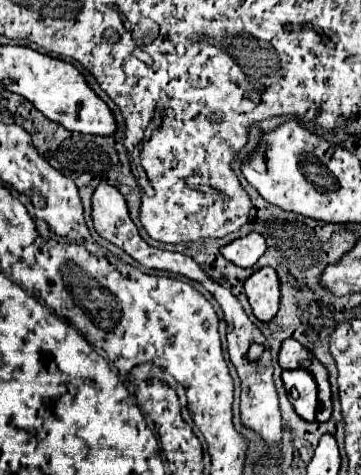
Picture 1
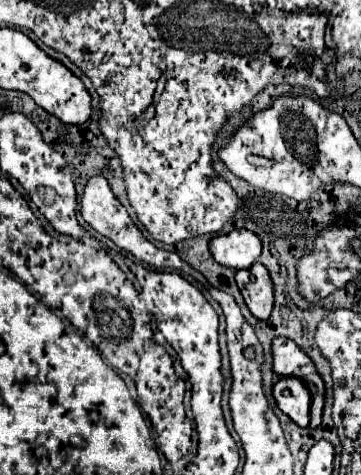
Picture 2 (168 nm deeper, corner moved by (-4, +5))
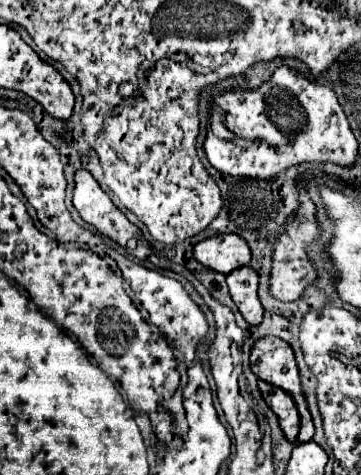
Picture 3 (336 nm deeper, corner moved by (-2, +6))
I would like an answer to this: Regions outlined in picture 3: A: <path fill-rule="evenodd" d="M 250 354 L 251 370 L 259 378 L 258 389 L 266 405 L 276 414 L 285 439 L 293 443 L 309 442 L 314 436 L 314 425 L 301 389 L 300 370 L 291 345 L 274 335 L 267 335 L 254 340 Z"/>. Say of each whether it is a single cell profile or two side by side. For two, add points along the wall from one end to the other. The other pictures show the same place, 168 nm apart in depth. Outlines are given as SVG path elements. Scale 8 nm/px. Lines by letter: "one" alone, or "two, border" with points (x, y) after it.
A: two, border (259, 379), (284, 389), (292, 398), (299, 416), (299, 430), (296, 442)

